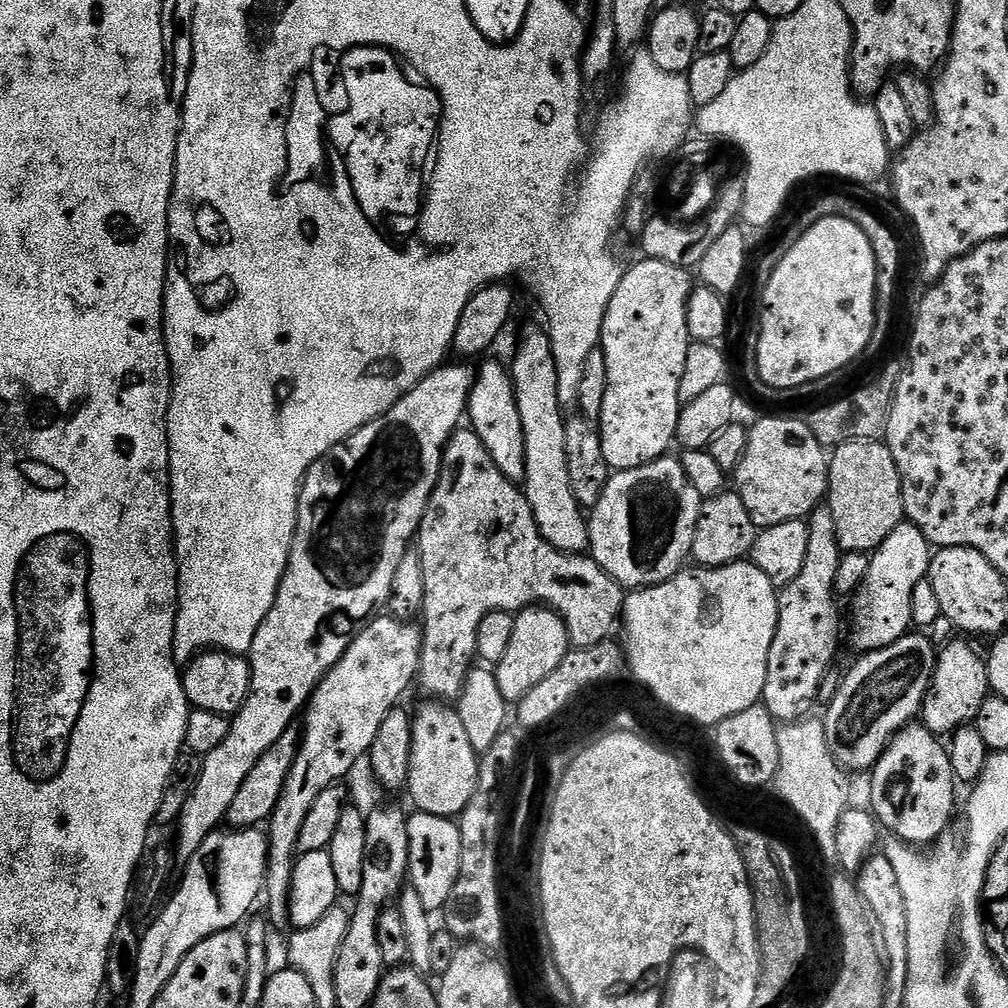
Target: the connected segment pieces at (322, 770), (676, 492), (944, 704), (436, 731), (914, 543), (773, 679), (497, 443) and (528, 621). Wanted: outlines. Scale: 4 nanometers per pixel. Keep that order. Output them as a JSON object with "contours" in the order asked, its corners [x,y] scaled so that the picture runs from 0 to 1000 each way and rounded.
{"contours":[[[[388,609],[380,610],[374,610],[350,630],[349,640],[312,684],[301,707],[300,733],[292,764],[288,764],[280,792],[276,792],[276,800],[272,800],[272,808],[264,815],[266,862],[261,888],[264,893],[266,889],[264,909],[271,918],[286,917],[290,861],[308,800],[312,800],[319,784],[338,777],[340,770],[364,751],[379,716],[383,716],[383,708],[400,695],[397,693],[401,686],[408,679],[410,682],[417,666],[420,626],[412,618],[395,615]]],[[[660,450],[641,462],[612,467],[604,471],[603,481],[591,503],[586,505],[583,519],[583,544],[588,556],[620,585],[638,585],[669,573],[684,559],[688,542],[688,526],[694,513],[695,494],[685,482],[681,466],[674,455]]],[[[944,635],[938,643],[932,644],[925,684],[917,693],[915,717],[929,730],[943,731],[951,722],[959,722],[967,715],[974,696],[981,688],[980,660],[977,652],[968,648],[966,640],[959,639],[956,635]]],[[[421,696],[409,710],[409,747],[407,748],[407,768],[405,769],[404,789],[409,789],[412,801],[423,808],[452,812],[463,802],[475,778],[477,751],[466,740],[466,732],[454,712],[451,701],[440,696]]],[[[893,519],[864,549],[863,566],[859,577],[844,592],[845,643],[849,649],[875,645],[891,633],[902,630],[906,622],[903,596],[907,594],[907,581],[919,574],[925,560],[927,545],[911,522]]],[[[814,502],[807,506],[800,519],[800,558],[796,558],[792,573],[773,584],[772,621],[768,625],[768,637],[764,637],[764,653],[760,661],[760,681],[756,697],[771,716],[790,716],[805,707],[802,705],[805,704],[806,697],[811,697],[815,677],[826,666],[825,658],[828,657],[829,646],[833,643],[833,603],[829,600],[829,574],[835,547],[828,530],[827,513],[820,502]]],[[[483,357],[472,365],[472,377],[464,391],[462,413],[465,418],[468,416],[466,424],[474,431],[474,435],[478,435],[478,442],[486,446],[490,462],[494,462],[504,476],[516,478],[522,470],[522,436],[519,434],[518,414],[512,402],[508,370],[494,358]]],[[[539,601],[521,603],[512,611],[510,629],[506,632],[506,642],[490,660],[494,673],[494,685],[498,685],[498,692],[505,696],[519,694],[523,687],[530,685],[530,681],[538,677],[538,673],[554,665],[554,657],[562,653],[564,645],[563,626],[560,620],[560,614],[553,607]]]]}

